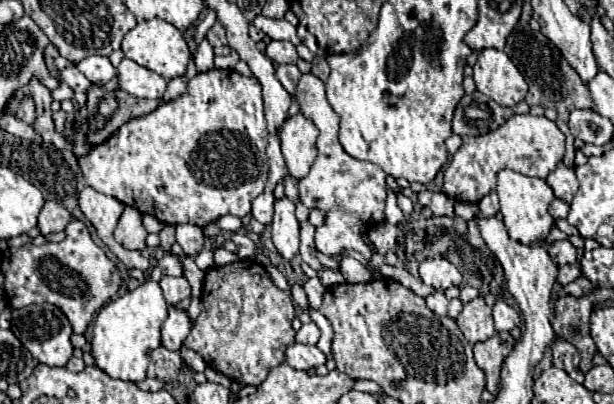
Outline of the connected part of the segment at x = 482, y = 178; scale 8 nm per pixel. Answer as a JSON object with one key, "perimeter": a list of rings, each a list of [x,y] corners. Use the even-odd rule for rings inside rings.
{"perimeter":[[[514,115],[496,131],[478,137],[464,137],[462,147],[452,155],[444,171],[444,193],[456,201],[478,203],[486,193],[496,189],[496,173],[504,167],[528,177],[546,179],[564,157],[564,133],[544,115]]]}

